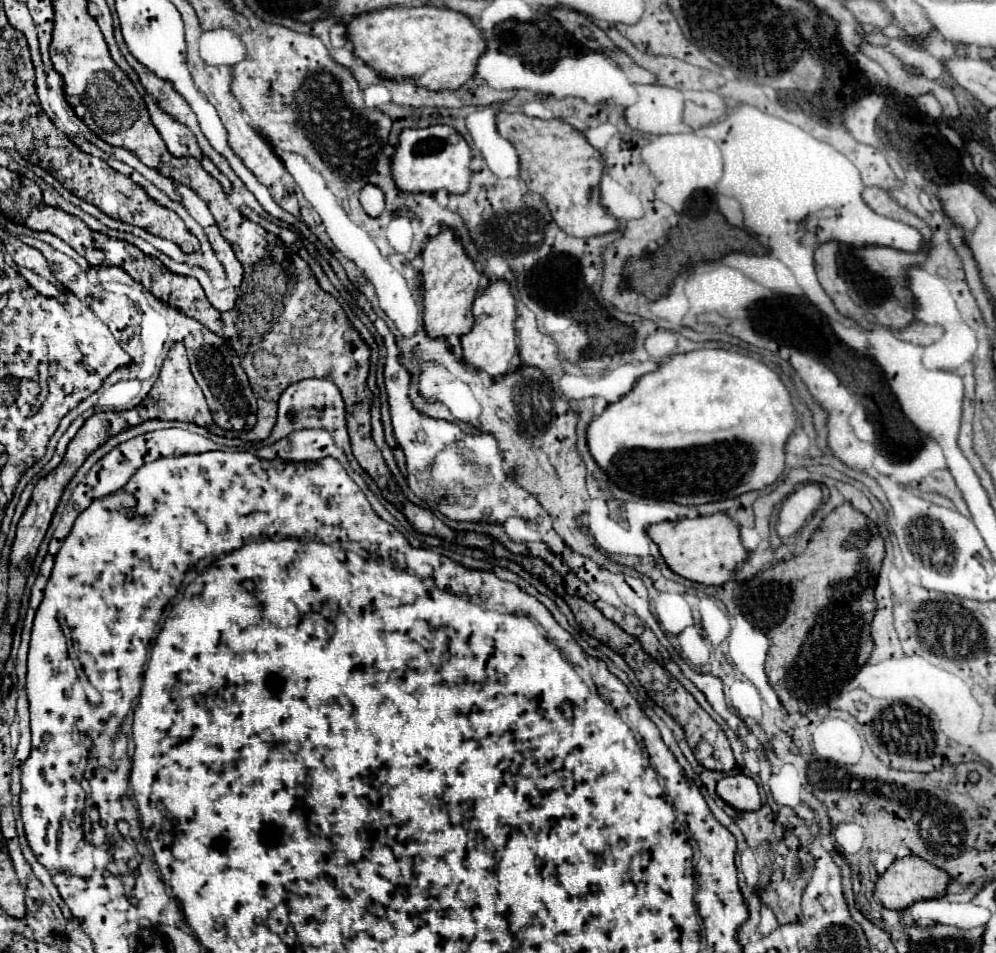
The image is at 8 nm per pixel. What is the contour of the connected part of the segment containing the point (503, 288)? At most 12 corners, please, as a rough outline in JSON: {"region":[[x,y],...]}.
{"region":[[493,281],[473,303],[463,359],[505,375],[517,351],[517,301]]}

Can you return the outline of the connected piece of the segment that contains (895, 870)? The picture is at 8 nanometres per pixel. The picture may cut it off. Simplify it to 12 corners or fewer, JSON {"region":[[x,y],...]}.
{"region":[[917,855],[897,859],[875,897],[903,911],[943,897],[949,873]]}

